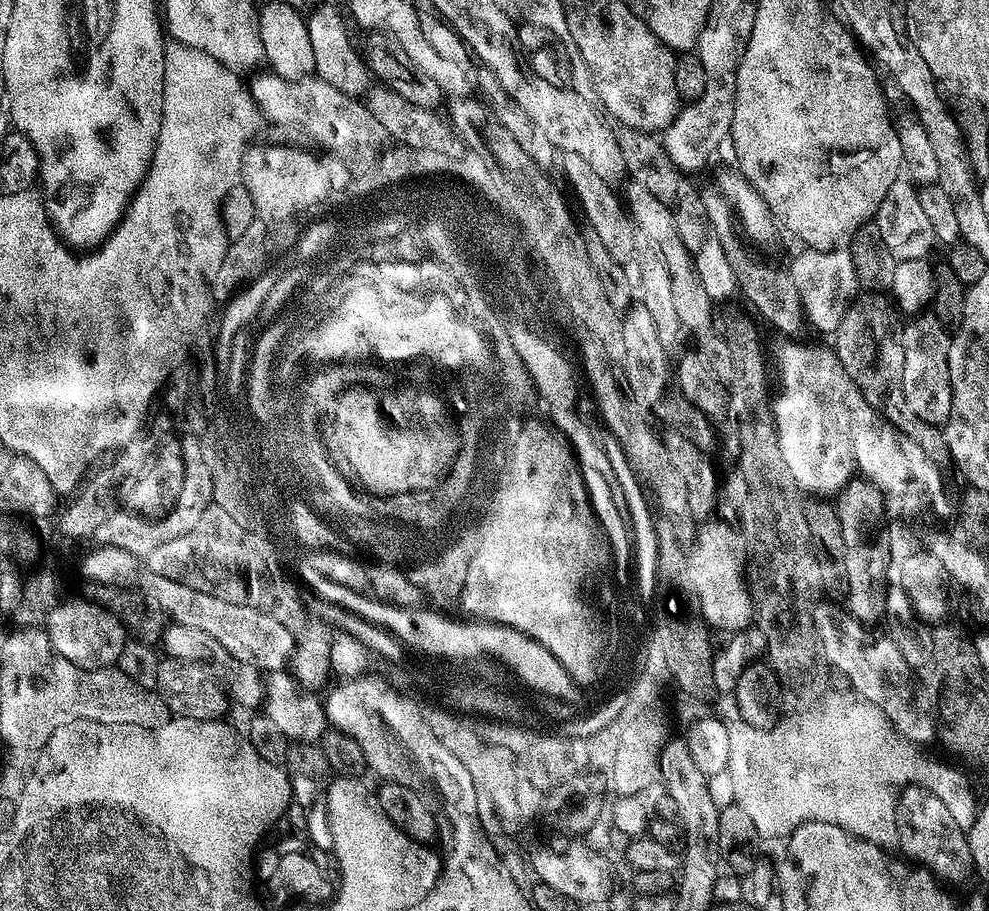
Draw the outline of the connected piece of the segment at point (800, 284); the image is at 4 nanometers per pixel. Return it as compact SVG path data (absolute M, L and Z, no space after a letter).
M844 246L826 251L817 248L800 250L788 266L788 273L796 286L805 317L820 332L834 334L840 325L845 304L857 293L859 284L851 251Z

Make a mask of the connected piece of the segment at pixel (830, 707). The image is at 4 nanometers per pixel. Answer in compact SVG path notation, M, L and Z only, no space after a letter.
M849 695L809 711L812 712L809 716L792 720L785 728L777 726L758 730L739 718L728 724L730 758L726 777L732 783L731 799L750 814L761 837L787 838L800 825L817 820L844 828L861 840L869 840L885 850L899 845L896 801L901 787L900 763L909 759L909 745L901 739L878 705Z

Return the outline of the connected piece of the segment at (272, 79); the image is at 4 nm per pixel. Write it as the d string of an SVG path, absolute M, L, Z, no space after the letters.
M265 73L254 77L248 89L249 96L267 119L294 122L320 145L338 154L367 143L371 119L363 101L330 86L315 74L300 76L298 79L282 79L278 75Z

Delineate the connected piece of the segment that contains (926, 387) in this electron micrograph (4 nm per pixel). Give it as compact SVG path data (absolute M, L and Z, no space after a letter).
M920 314L908 320L909 324L899 329L898 335L902 346L902 374L900 375L900 389L906 398L906 406L918 418L928 424L943 425L947 420L950 406L952 405L952 391L950 390L950 366L948 365L949 333L943 324L936 321L931 314Z

